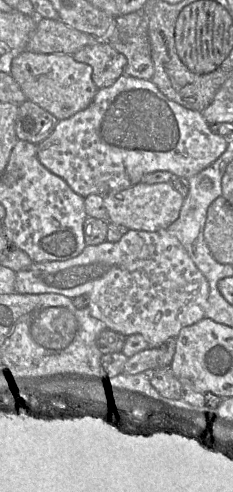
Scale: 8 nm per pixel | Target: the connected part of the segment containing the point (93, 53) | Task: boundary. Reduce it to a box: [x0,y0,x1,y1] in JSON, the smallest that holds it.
[72,40,126,89]

